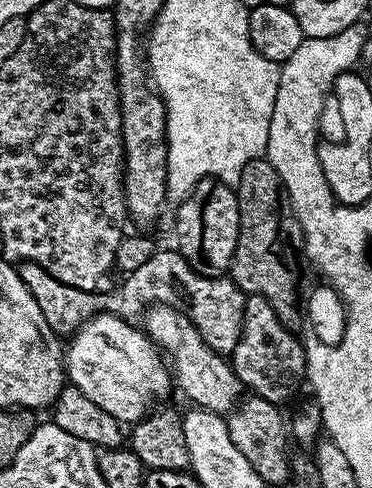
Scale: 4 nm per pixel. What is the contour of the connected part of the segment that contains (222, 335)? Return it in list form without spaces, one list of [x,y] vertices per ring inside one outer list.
[[[157,248],[145,264],[128,271],[124,275],[125,283],[109,290],[106,294],[91,290],[71,288],[71,284],[63,284],[51,276],[39,264],[21,262],[16,267],[17,275],[23,280],[27,292],[35,296],[35,304],[39,304],[39,312],[43,312],[43,320],[58,336],[72,336],[75,331],[95,314],[117,314],[126,320],[133,320],[144,315],[151,306],[170,306],[181,314],[186,314],[191,324],[201,334],[201,339],[222,356],[232,355],[235,344],[239,344],[239,336],[243,328],[246,294],[233,283],[232,277],[208,278],[195,272],[187,264],[187,260],[176,249],[163,250]]]

